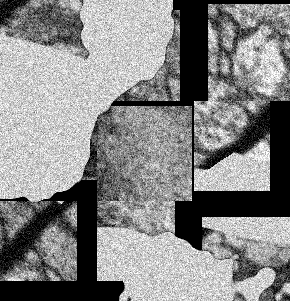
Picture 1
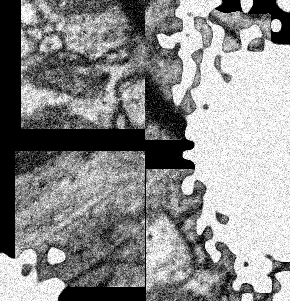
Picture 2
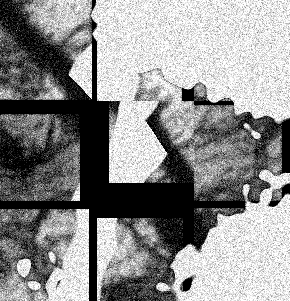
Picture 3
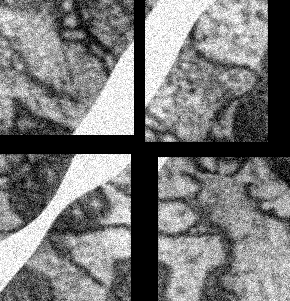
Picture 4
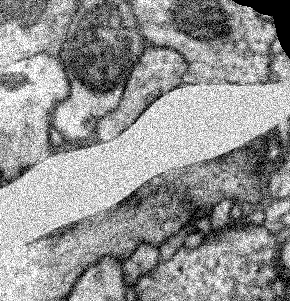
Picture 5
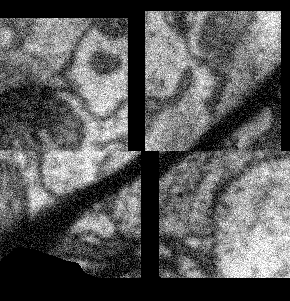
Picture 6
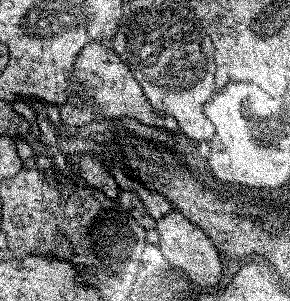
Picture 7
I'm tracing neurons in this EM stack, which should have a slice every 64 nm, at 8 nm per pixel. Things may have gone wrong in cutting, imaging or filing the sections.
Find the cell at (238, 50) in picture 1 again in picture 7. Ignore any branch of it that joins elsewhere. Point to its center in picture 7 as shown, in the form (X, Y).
(183, 244)

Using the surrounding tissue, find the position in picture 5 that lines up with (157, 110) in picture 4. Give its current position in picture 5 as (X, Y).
(182, 261)

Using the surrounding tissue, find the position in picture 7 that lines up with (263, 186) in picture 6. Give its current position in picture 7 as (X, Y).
(72, 296)

